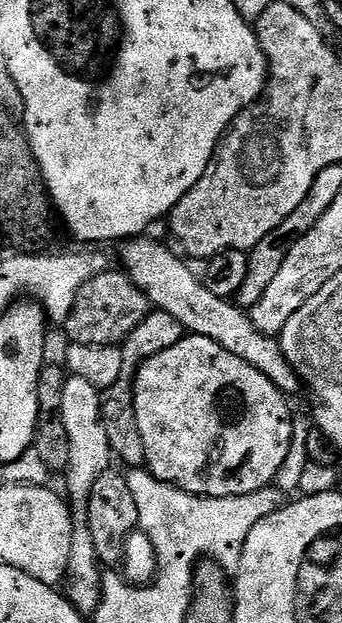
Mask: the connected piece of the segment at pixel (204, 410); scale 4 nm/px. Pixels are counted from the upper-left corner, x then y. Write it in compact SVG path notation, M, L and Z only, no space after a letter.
M185 334L183 339L172 343L162 353L150 357L142 364L134 380L134 390L136 392L134 409L138 417L138 433L142 433L146 470L158 481L168 483L171 487L177 487L191 495L201 495L207 499L245 495L275 484L278 469L282 469L282 461L286 461L286 453L290 453L294 411L293 408L288 408L288 403L284 400L287 399L285 392L278 390L262 372L254 369L254 365L242 361L242 357L234 357L234 353L230 353L222 345L210 341L210 337Z

